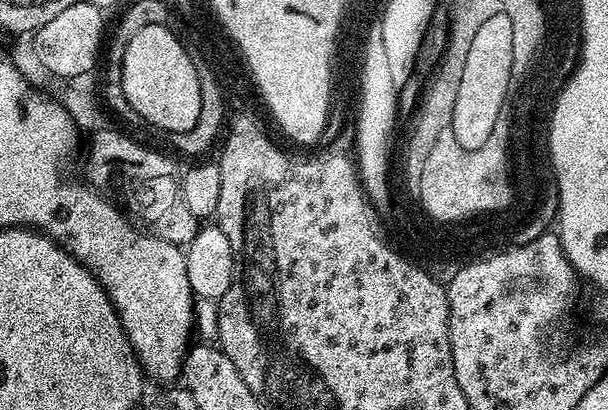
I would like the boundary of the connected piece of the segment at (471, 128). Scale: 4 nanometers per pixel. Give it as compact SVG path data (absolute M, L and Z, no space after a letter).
M497 16L482 24L466 56L467 70L460 89L459 103L455 111L453 133L457 143L465 150L481 147L493 130L501 105L505 103L507 88L511 83L515 68L515 51L512 42L513 27L505 16Z

